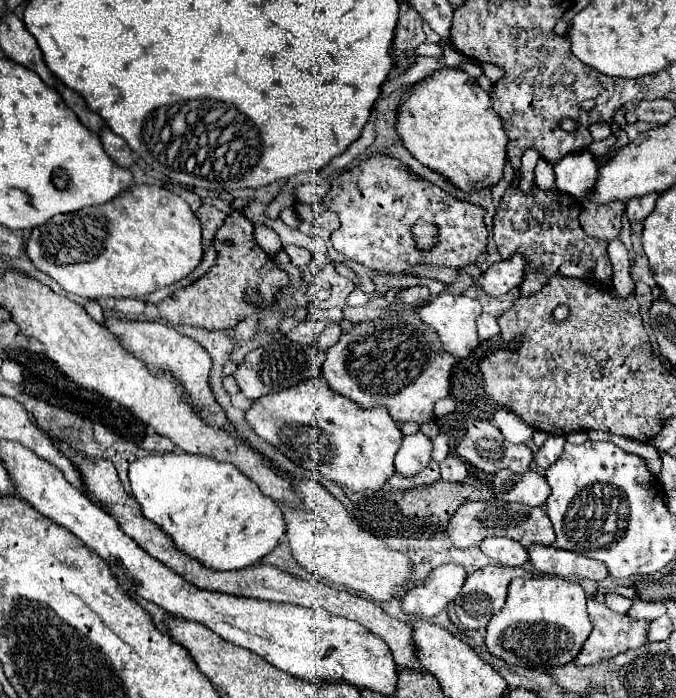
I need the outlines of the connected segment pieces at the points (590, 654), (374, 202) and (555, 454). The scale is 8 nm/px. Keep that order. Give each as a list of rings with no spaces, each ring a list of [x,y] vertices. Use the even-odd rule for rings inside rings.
[[[587,600],[587,610],[589,610],[593,630],[591,630],[589,638],[585,640],[581,652],[573,660],[575,666],[593,666],[593,664],[605,660],[605,658],[613,658],[621,652],[627,652],[631,648],[641,648],[643,644],[647,644],[647,640],[645,640],[645,630],[649,626],[647,620],[633,620],[629,616],[611,612],[605,604],[599,604],[595,600]]]
[[[375,152],[367,160],[359,162],[357,166],[349,168],[347,172],[339,174],[333,184],[329,194],[323,198],[323,204],[337,212],[341,224],[339,228],[331,234],[333,248],[341,254],[345,254],[349,260],[359,262],[367,268],[387,272],[387,274],[407,274],[411,268],[419,264],[431,264],[431,266],[453,266],[459,268],[459,264],[475,264],[477,258],[485,252],[487,246],[487,228],[485,228],[485,214],[487,210],[483,206],[475,206],[469,202],[461,202],[455,196],[447,194],[439,186],[431,184],[419,174],[413,174],[407,166],[403,166],[397,158]],[[425,220],[431,222],[437,228],[437,244],[431,250],[419,250],[413,238],[411,228],[415,222]]]
[[[549,436],[549,440],[539,448],[539,452],[535,454],[535,464],[541,470],[547,470],[549,466],[553,466],[557,462],[557,458],[561,456],[565,446],[565,438],[563,436]]]

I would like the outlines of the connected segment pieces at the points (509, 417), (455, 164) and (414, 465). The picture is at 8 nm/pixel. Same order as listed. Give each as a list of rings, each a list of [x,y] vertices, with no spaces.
[[[499,410],[495,412],[493,416],[495,420],[495,426],[503,432],[503,436],[513,442],[513,444],[521,444],[521,442],[527,442],[531,436],[533,436],[533,428],[529,428],[517,414],[509,412],[509,410]]]
[[[441,68],[435,74],[419,80],[409,88],[409,96],[397,108],[395,128],[401,138],[401,144],[427,168],[447,176],[457,188],[471,192],[479,188],[493,186],[503,176],[505,164],[505,148],[507,148],[507,134],[503,132],[501,118],[491,108],[491,96],[463,70],[457,68]]]
[[[421,432],[405,436],[399,452],[395,454],[395,472],[403,478],[419,474],[431,460],[431,440]]]

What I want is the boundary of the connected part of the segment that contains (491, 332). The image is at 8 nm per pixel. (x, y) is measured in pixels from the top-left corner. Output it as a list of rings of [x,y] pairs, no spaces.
[[[483,312],[477,318],[477,332],[479,332],[479,340],[489,340],[493,336],[499,334],[499,324],[497,324],[497,316]]]

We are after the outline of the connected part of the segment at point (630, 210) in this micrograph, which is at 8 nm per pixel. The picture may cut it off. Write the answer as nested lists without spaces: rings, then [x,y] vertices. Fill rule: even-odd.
[[[649,194],[649,196],[637,198],[637,200],[629,200],[627,208],[625,208],[625,216],[631,222],[645,220],[651,214],[651,210],[655,208],[655,200],[657,200],[657,194]]]

